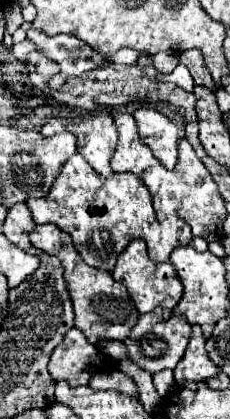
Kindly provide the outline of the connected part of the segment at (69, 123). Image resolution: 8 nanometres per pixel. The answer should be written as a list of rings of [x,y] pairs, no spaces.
[[[111,116],[93,118],[51,118],[43,128],[43,136],[71,132],[77,138],[77,152],[101,176],[111,176],[111,156],[117,146],[117,128]]]

